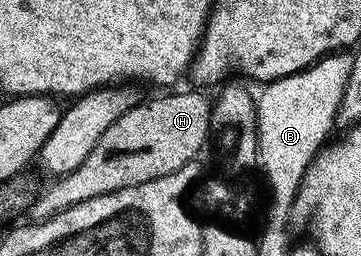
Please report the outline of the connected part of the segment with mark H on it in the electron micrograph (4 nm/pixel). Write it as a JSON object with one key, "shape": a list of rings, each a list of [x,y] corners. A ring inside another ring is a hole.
{"shape":[[[167,91],[164,97],[151,97],[140,100],[139,104],[134,105],[129,111],[125,111],[125,115],[121,115],[121,119],[117,119],[117,123],[113,123],[113,127],[105,130],[105,135],[101,135],[101,139],[97,139],[97,147],[93,147],[93,151],[89,151],[89,159],[85,159],[85,163],[81,163],[81,167],[77,167],[73,172],[66,173],[64,177],[54,180],[51,184],[51,213],[60,213],[77,203],[85,203],[85,199],[93,199],[97,195],[109,195],[113,191],[121,191],[125,187],[133,187],[137,183],[149,183],[149,179],[161,179],[161,175],[169,175],[173,171],[177,171],[181,167],[192,164],[196,160],[195,156],[203,149],[203,144],[207,141],[207,128],[212,128],[211,119],[212,98],[206,97],[203,93],[171,93],[175,91]]]}

